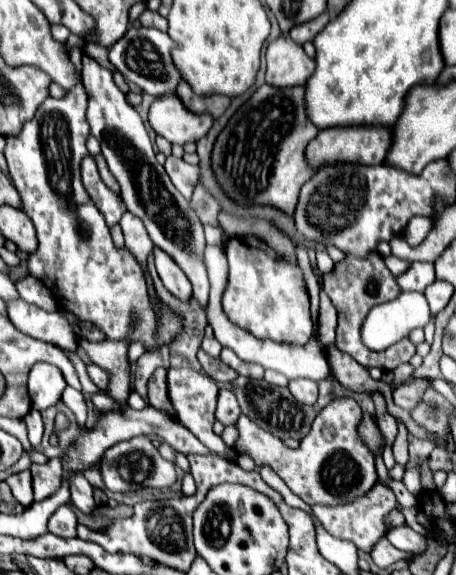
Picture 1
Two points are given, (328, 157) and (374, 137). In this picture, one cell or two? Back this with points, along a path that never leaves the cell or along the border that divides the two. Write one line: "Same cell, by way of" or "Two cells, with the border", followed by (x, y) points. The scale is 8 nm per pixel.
Same cell, by way of (349, 137)

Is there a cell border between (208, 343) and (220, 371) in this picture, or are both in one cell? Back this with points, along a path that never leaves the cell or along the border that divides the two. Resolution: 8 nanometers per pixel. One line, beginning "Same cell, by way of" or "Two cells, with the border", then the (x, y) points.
Two cells, with the border (201, 350), (204, 350), (207, 354), (209, 354), (209, 356), (212, 356), (213, 358), (220, 358)

